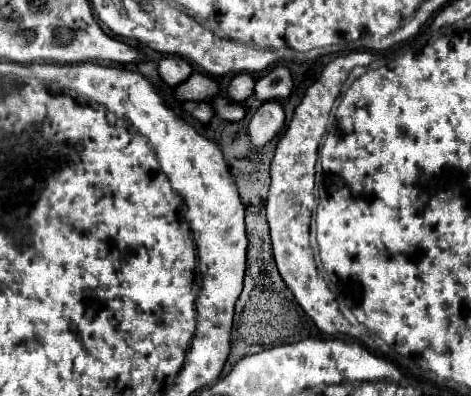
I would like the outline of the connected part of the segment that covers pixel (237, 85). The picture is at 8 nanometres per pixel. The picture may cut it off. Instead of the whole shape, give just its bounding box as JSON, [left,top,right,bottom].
[228,74,256,102]

